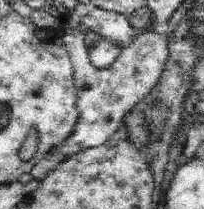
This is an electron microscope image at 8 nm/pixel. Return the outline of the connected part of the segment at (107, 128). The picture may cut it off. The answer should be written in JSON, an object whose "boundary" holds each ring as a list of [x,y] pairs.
{"boundary":[[[66,23],[61,26],[64,31],[61,39],[74,68],[78,119],[72,133],[31,169],[32,177],[37,180],[44,179],[61,161],[72,157],[75,153],[106,143],[112,134],[118,131],[123,123],[123,117],[131,111],[132,107],[157,87],[158,79],[166,69],[168,55],[170,55],[168,34],[146,30],[135,36],[132,43],[122,48],[112,65],[98,69],[89,59],[84,42],[85,33],[69,27]]]}

